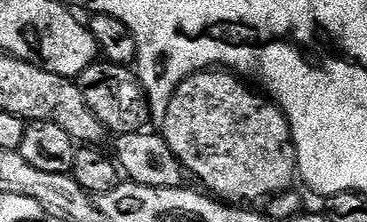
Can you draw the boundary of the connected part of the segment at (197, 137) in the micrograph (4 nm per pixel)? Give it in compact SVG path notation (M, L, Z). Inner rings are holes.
M230 70L195 72L185 78L171 96L161 134L169 150L177 154L183 169L194 179L196 176L212 197L232 206L255 206L258 200L266 202L278 192L288 191L294 185L291 183L296 183L295 143L282 108L266 95L250 92L242 83L246 84Z

